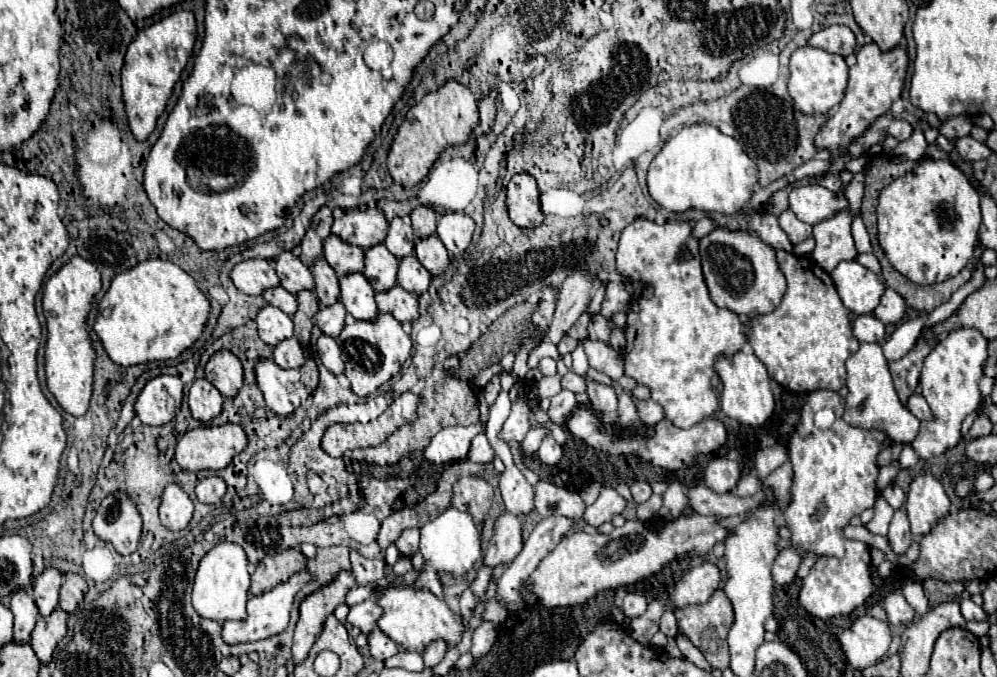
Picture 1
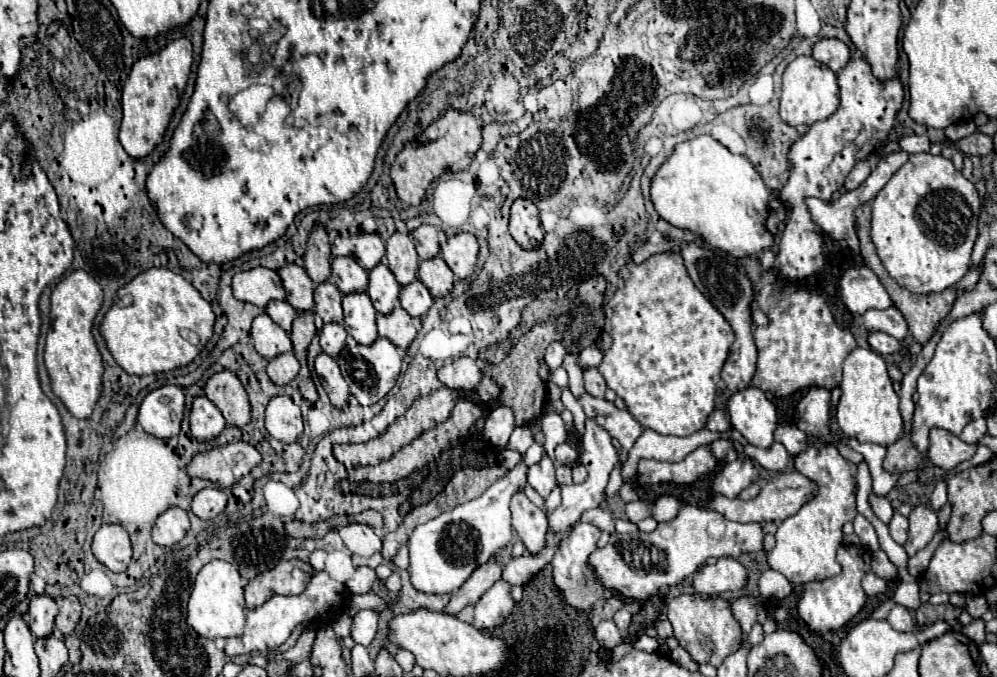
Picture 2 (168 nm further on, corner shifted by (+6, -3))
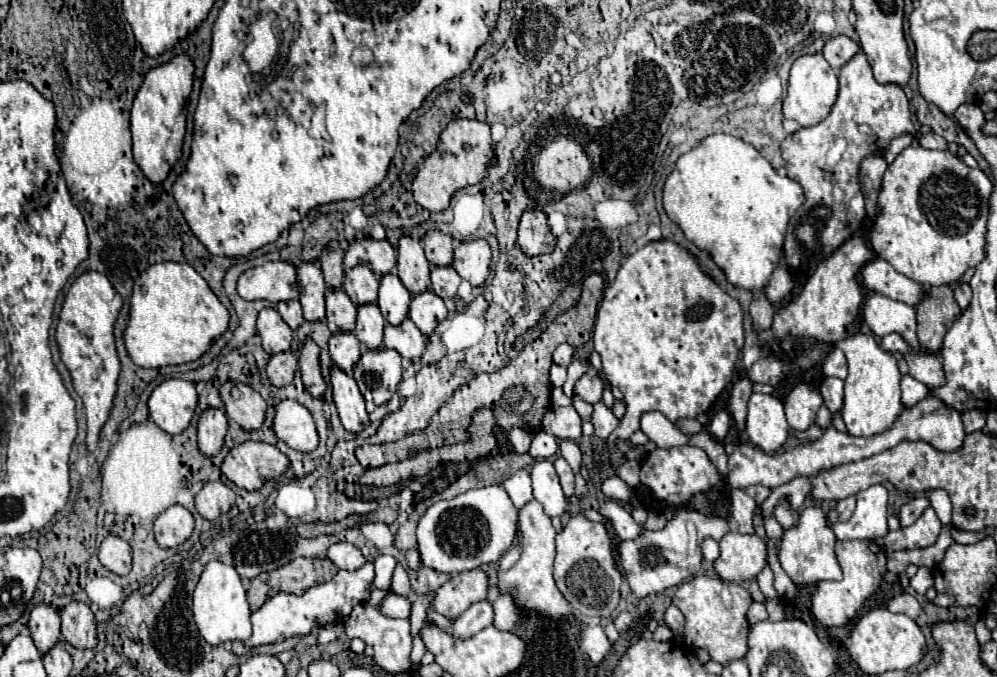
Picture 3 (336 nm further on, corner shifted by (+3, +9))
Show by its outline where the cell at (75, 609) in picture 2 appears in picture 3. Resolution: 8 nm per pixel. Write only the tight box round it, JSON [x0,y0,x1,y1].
[59,600,95,648]

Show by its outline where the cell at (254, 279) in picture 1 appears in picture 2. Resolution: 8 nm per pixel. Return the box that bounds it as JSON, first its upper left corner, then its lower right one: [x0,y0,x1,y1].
[232,268,286,308]

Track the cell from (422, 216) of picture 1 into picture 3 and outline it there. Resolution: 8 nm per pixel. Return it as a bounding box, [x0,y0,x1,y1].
[423,230,453,266]

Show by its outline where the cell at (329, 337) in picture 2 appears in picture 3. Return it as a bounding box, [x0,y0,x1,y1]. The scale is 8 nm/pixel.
[329,330,359,374]

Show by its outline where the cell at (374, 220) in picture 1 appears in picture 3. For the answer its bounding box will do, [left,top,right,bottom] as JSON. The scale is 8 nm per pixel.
[343,236,395,274]

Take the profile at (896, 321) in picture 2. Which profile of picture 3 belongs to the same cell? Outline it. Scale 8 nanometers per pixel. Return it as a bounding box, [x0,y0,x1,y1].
[863,294,919,350]

